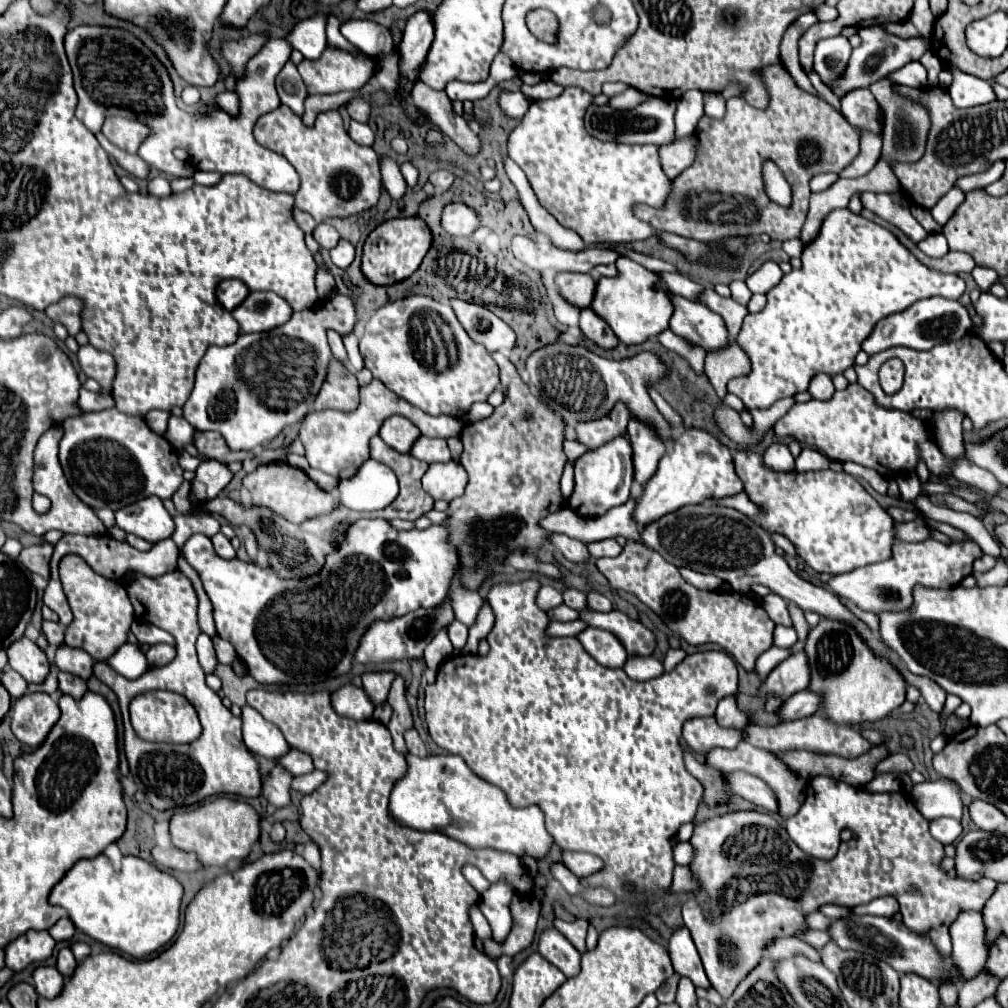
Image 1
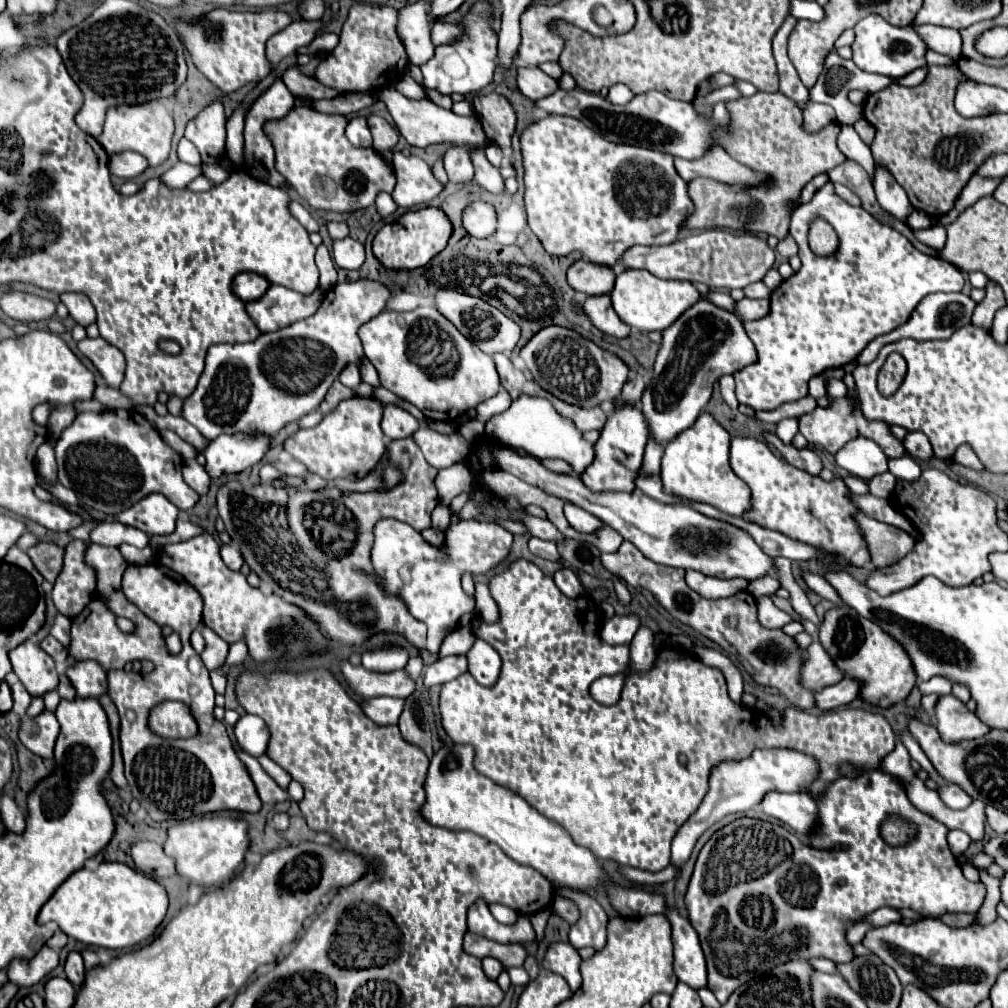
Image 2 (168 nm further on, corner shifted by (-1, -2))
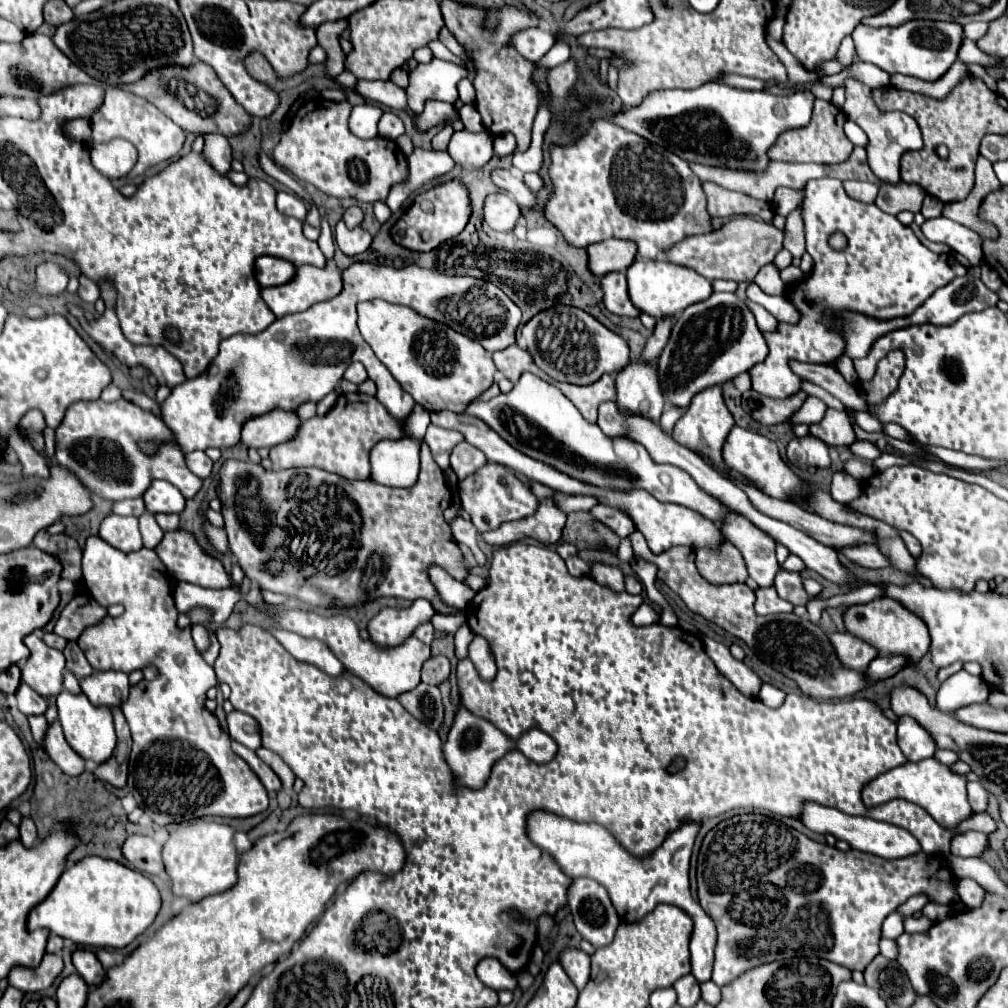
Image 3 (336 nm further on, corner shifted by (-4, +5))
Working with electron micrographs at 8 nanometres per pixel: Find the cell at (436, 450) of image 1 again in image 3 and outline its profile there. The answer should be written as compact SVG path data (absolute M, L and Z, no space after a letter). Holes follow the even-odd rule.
M429 425L427 435L425 435L425 443L429 445L429 449L433 453L433 459L435 459L435 463L441 469L449 467L449 455L451 455L453 447L459 441L463 441L461 433L449 431L449 429L441 429L441 427L435 427L435 425Z

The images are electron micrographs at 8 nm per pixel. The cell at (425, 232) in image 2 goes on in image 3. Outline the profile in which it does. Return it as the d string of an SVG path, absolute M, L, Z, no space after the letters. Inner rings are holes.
M453 179L447 181L443 185L437 185L431 189L431 211L425 211L419 203L413 203L403 215L401 219L393 225L391 233L393 239L399 245L405 245L407 249L413 251L429 251L435 249L439 243L455 237L457 233L461 233L469 221L471 215L471 203L469 203L469 191L463 185L463 181Z

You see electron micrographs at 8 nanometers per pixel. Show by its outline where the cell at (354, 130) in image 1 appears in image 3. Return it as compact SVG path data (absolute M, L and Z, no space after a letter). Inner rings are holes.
M359 103L359 105L355 105L353 111L351 111L351 119L349 119L351 133L361 137L361 139L377 137L377 123L379 123L381 115L383 115L383 111L375 103Z

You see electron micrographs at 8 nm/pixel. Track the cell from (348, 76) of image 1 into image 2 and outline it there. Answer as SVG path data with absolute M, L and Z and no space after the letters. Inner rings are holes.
M354 4L344 22L340 44L314 70L314 80L338 92L366 92L392 84L406 68L408 56L396 34L396 10L390 6Z

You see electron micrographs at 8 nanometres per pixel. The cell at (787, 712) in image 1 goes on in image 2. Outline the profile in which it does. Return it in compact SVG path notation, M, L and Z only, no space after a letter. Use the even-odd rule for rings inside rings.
M844 678L834 686L826 686L820 692L814 692L814 704L822 712L840 708L840 706L852 702L858 696L858 688L860 688L858 682Z

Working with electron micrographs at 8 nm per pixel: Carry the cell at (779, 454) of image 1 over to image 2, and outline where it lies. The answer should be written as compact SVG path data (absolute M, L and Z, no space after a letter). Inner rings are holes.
M788 418L788 420L782 420L782 422L778 424L778 430L776 430L778 438L780 438L780 440L782 440L784 444L790 444L796 432L798 432L798 422L796 422L794 418Z

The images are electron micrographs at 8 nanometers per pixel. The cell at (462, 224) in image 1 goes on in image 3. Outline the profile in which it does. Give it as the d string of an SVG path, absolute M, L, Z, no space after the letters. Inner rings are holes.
M507 193L489 195L483 213L485 213L485 221L497 231L513 231L513 227L521 217L519 205Z

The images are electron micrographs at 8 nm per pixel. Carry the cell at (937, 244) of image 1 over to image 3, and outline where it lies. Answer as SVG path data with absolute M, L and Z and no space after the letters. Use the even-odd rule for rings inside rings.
M937 217L937 219L925 221L921 225L921 231L929 241L945 243L955 253L967 257L971 265L979 265L983 261L981 237L975 231L971 231L971 229L959 225L959 223L953 223L945 217Z

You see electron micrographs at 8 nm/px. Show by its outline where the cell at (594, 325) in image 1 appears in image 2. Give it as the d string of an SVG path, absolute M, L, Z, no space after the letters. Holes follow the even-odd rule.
M608 294L588 296L586 302L584 302L584 314L604 334L610 334L614 338L626 338L630 334L630 328L626 328L626 324L622 324L618 320L616 312L610 308Z

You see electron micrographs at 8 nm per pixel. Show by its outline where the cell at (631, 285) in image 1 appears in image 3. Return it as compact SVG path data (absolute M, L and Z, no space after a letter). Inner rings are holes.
M637 259L633 267L627 269L627 281L629 281L629 297L635 305L639 305L641 311L657 317L663 317L665 313L669 315L679 315L683 313L689 305L699 303L707 299L713 293L711 281L707 281L703 275L697 271L675 265L669 261L653 261L653 259Z

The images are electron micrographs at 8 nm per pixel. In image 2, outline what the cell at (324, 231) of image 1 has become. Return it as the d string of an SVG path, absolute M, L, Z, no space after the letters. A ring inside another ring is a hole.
M328 222L328 234L332 240L340 240L348 236L348 226L344 222Z

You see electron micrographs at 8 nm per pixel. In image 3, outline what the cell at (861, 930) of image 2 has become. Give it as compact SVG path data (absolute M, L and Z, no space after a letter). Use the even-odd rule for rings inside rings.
M895 911L895 913L891 913L891 915L885 919L883 937L887 937L887 939L897 939L901 933L903 933L903 915Z

